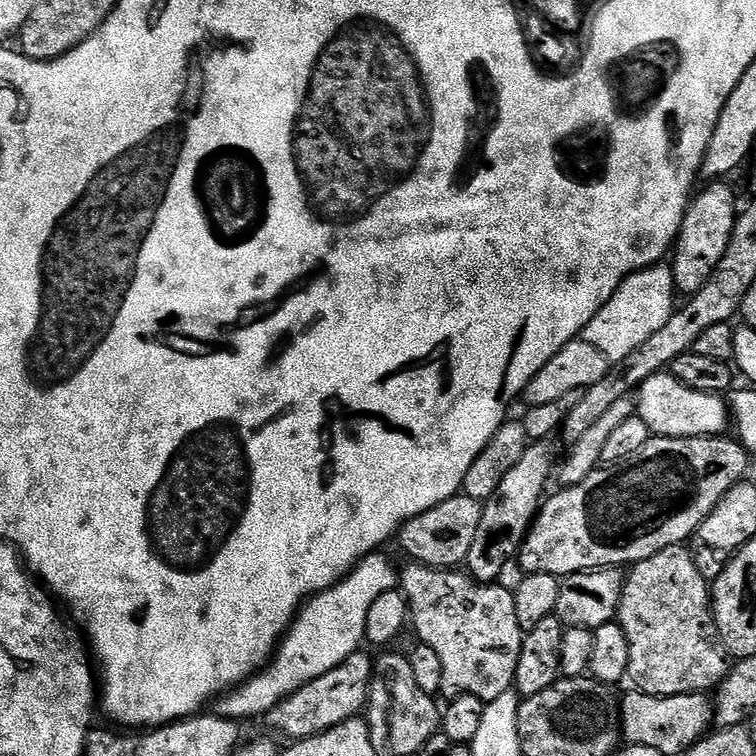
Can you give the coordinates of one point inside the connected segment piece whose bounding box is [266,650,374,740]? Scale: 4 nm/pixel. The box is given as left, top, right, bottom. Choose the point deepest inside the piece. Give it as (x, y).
(341, 694)

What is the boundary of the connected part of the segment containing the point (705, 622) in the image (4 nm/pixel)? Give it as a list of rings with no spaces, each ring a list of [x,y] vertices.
[[[675,544],[654,558],[631,565],[624,578],[618,623],[623,626],[626,642],[630,642],[630,666],[627,679],[638,692],[651,696],[677,696],[691,692],[711,693],[726,678],[730,657],[720,643],[716,620],[712,617],[709,581],[698,570],[691,551],[684,544]]]

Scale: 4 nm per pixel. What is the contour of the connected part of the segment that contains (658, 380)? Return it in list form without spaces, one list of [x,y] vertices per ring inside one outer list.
[[[665,370],[646,378],[635,393],[636,411],[653,436],[722,436],[730,428],[730,404],[723,395],[690,390]]]

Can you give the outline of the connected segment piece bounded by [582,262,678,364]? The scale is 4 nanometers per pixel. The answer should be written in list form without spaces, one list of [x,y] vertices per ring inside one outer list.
[[[664,262],[654,264],[650,268],[643,268],[641,272],[630,274],[624,279],[622,286],[618,286],[618,290],[614,290],[610,302],[606,302],[606,306],[602,306],[602,310],[598,310],[598,314],[594,314],[592,321],[585,326],[582,338],[587,344],[594,346],[594,350],[602,350],[602,354],[606,354],[609,362],[617,364],[622,362],[622,358],[634,354],[634,350],[638,350],[638,346],[645,344],[654,334],[658,334],[658,330],[662,330],[662,326],[666,326],[666,322],[670,322],[677,304],[678,293],[671,267]]]

